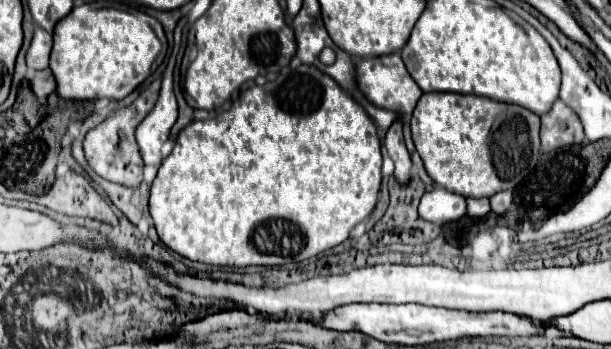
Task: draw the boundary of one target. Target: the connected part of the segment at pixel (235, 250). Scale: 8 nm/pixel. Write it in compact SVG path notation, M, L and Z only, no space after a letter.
M301 64L295 70L289 70L281 74L279 80L267 82L265 86L253 86L245 90L239 100L233 102L231 110L209 118L209 120L197 120L185 126L171 150L171 154L163 160L153 184L151 184L151 198L149 198L149 210L157 228L157 234L161 242L171 248L173 252L181 254L183 258L213 264L213 266L279 266L289 262L301 262L311 256L317 256L349 238L349 232L355 224L365 220L377 202L381 186L381 144L377 138L377 130L373 120L367 116L367 112L347 94L339 88L339 84L317 70L315 66Z

